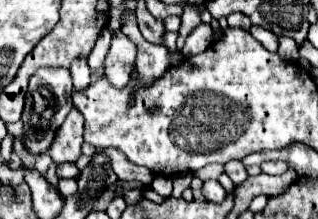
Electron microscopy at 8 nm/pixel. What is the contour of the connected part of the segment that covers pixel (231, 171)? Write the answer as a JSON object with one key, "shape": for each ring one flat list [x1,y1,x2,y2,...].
{"shape":[[233,160,233,162,227,162,225,164,225,174,235,182,235,184,241,184,249,174,245,170,245,166,239,162,239,160]]}

